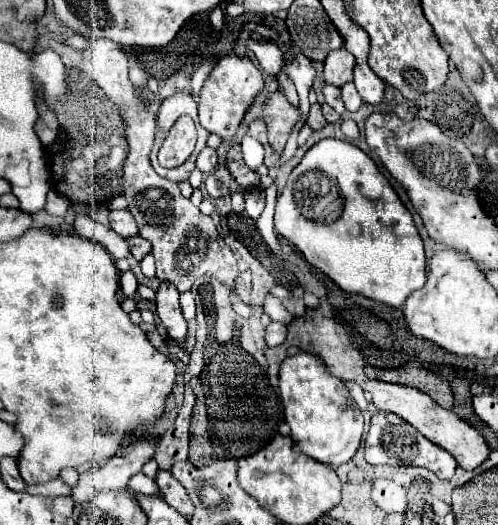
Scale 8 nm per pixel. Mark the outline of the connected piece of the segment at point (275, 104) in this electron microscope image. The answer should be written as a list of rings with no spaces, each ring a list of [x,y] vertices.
[[[282,91],[270,93],[268,101],[264,103],[264,123],[268,127],[268,143],[272,145],[274,151],[282,153],[286,139],[292,131],[292,127],[296,125],[300,113],[294,105],[288,103],[286,95]]]

